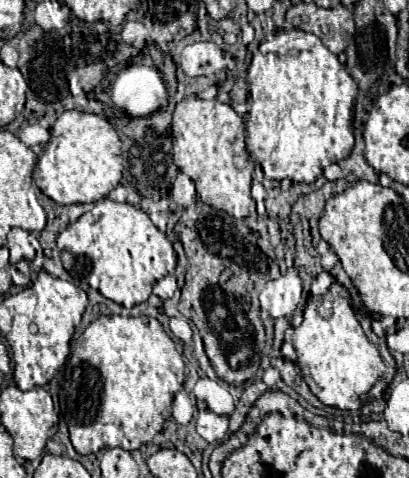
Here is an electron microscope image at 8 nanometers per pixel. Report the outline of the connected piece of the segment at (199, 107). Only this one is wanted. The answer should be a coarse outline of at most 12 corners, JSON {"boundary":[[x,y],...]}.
{"boundary":[[176,104],[174,164],[204,204],[258,217],[244,120],[228,104]]}

